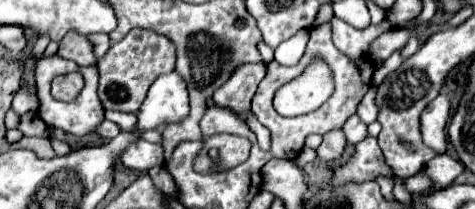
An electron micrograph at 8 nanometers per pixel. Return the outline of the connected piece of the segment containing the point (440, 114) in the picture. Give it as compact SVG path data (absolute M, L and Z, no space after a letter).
M439 94L435 100L427 104L421 114L421 138L423 144L435 152L445 152L445 124L449 118L449 100Z

